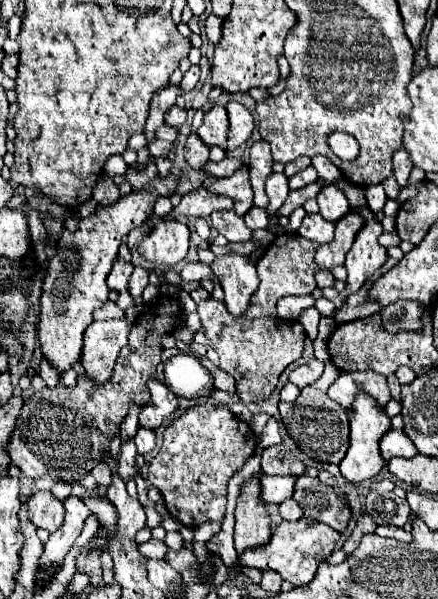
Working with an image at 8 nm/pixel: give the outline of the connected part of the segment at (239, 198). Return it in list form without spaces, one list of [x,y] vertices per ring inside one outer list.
[[[247,166],[237,170],[233,176],[215,180],[209,186],[209,190],[213,190],[215,194],[225,194],[225,196],[233,198],[233,202],[235,202],[233,210],[239,216],[245,216],[253,208],[253,188],[249,184],[249,168]]]

